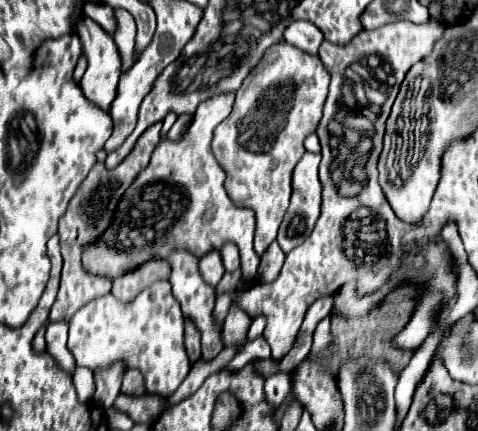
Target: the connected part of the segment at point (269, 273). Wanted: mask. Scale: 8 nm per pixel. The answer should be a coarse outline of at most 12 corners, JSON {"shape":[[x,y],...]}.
{"shape":[[276,241],[260,259],[258,281],[274,281],[286,255]]}

